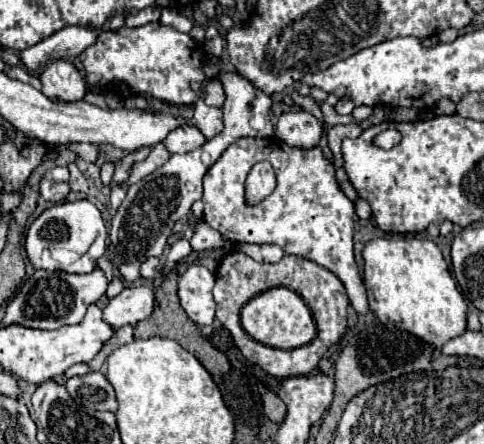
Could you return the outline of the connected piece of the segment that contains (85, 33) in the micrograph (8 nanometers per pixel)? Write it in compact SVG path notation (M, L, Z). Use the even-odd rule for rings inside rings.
M64 27L50 35L48 39L36 43L36 47L28 47L22 51L22 61L30 71L40 69L52 59L72 59L80 55L86 47L96 43L102 29L92 27Z

